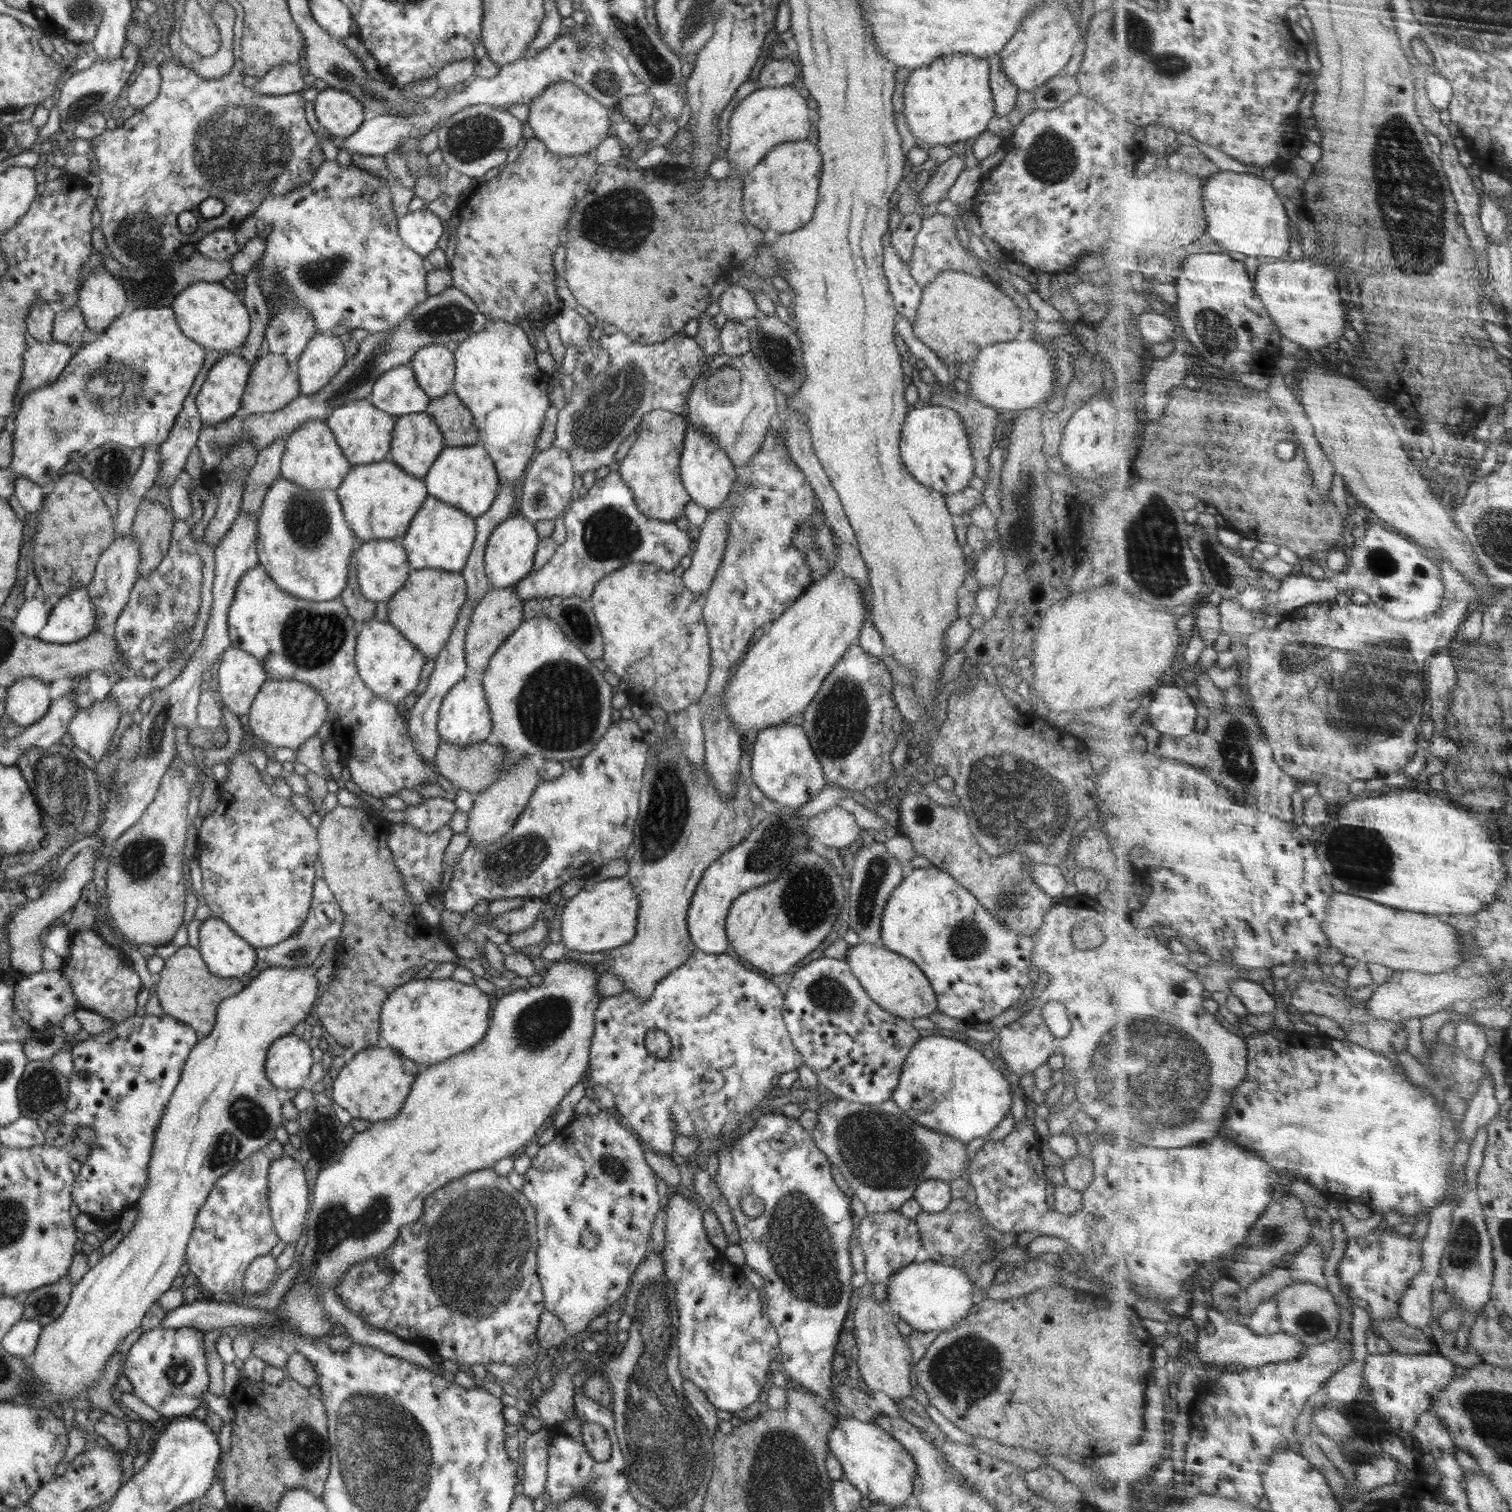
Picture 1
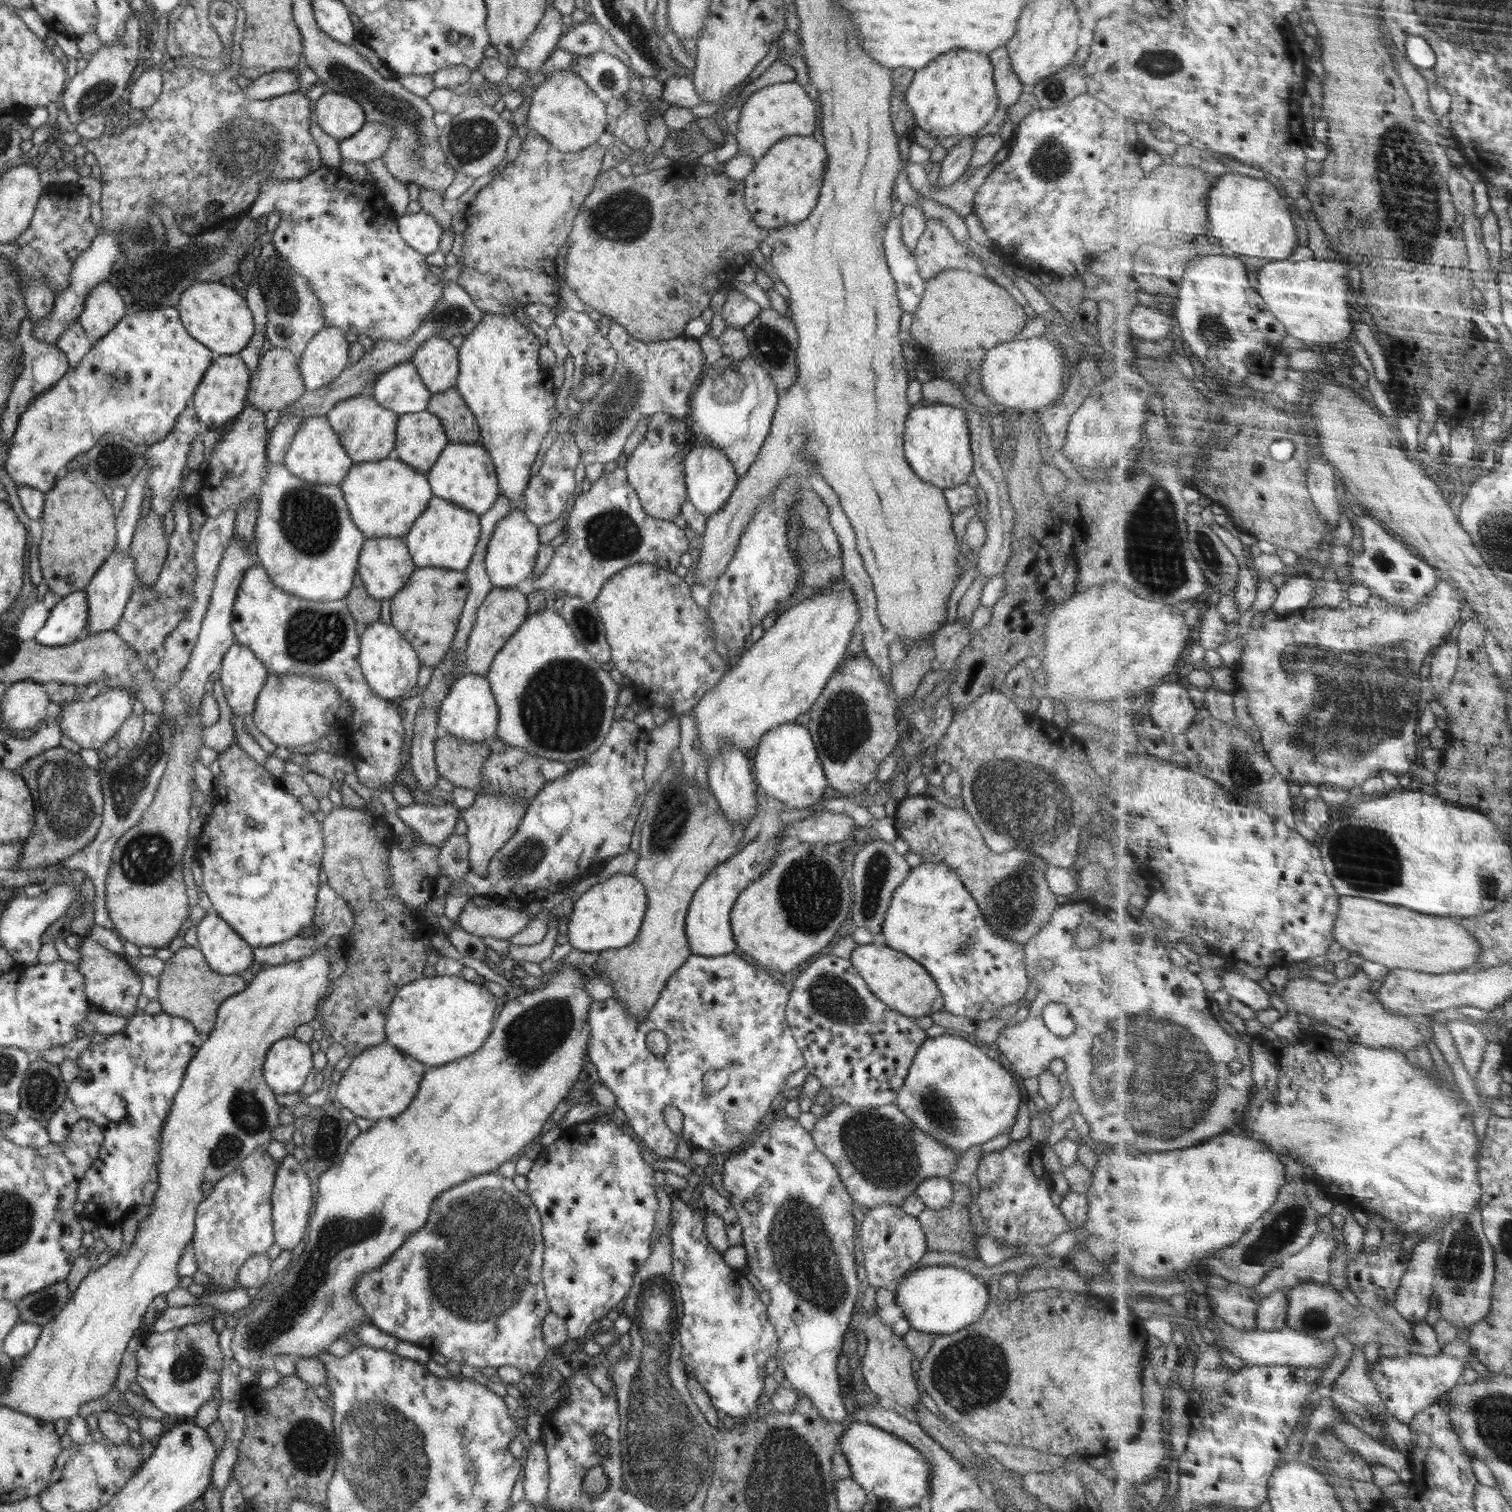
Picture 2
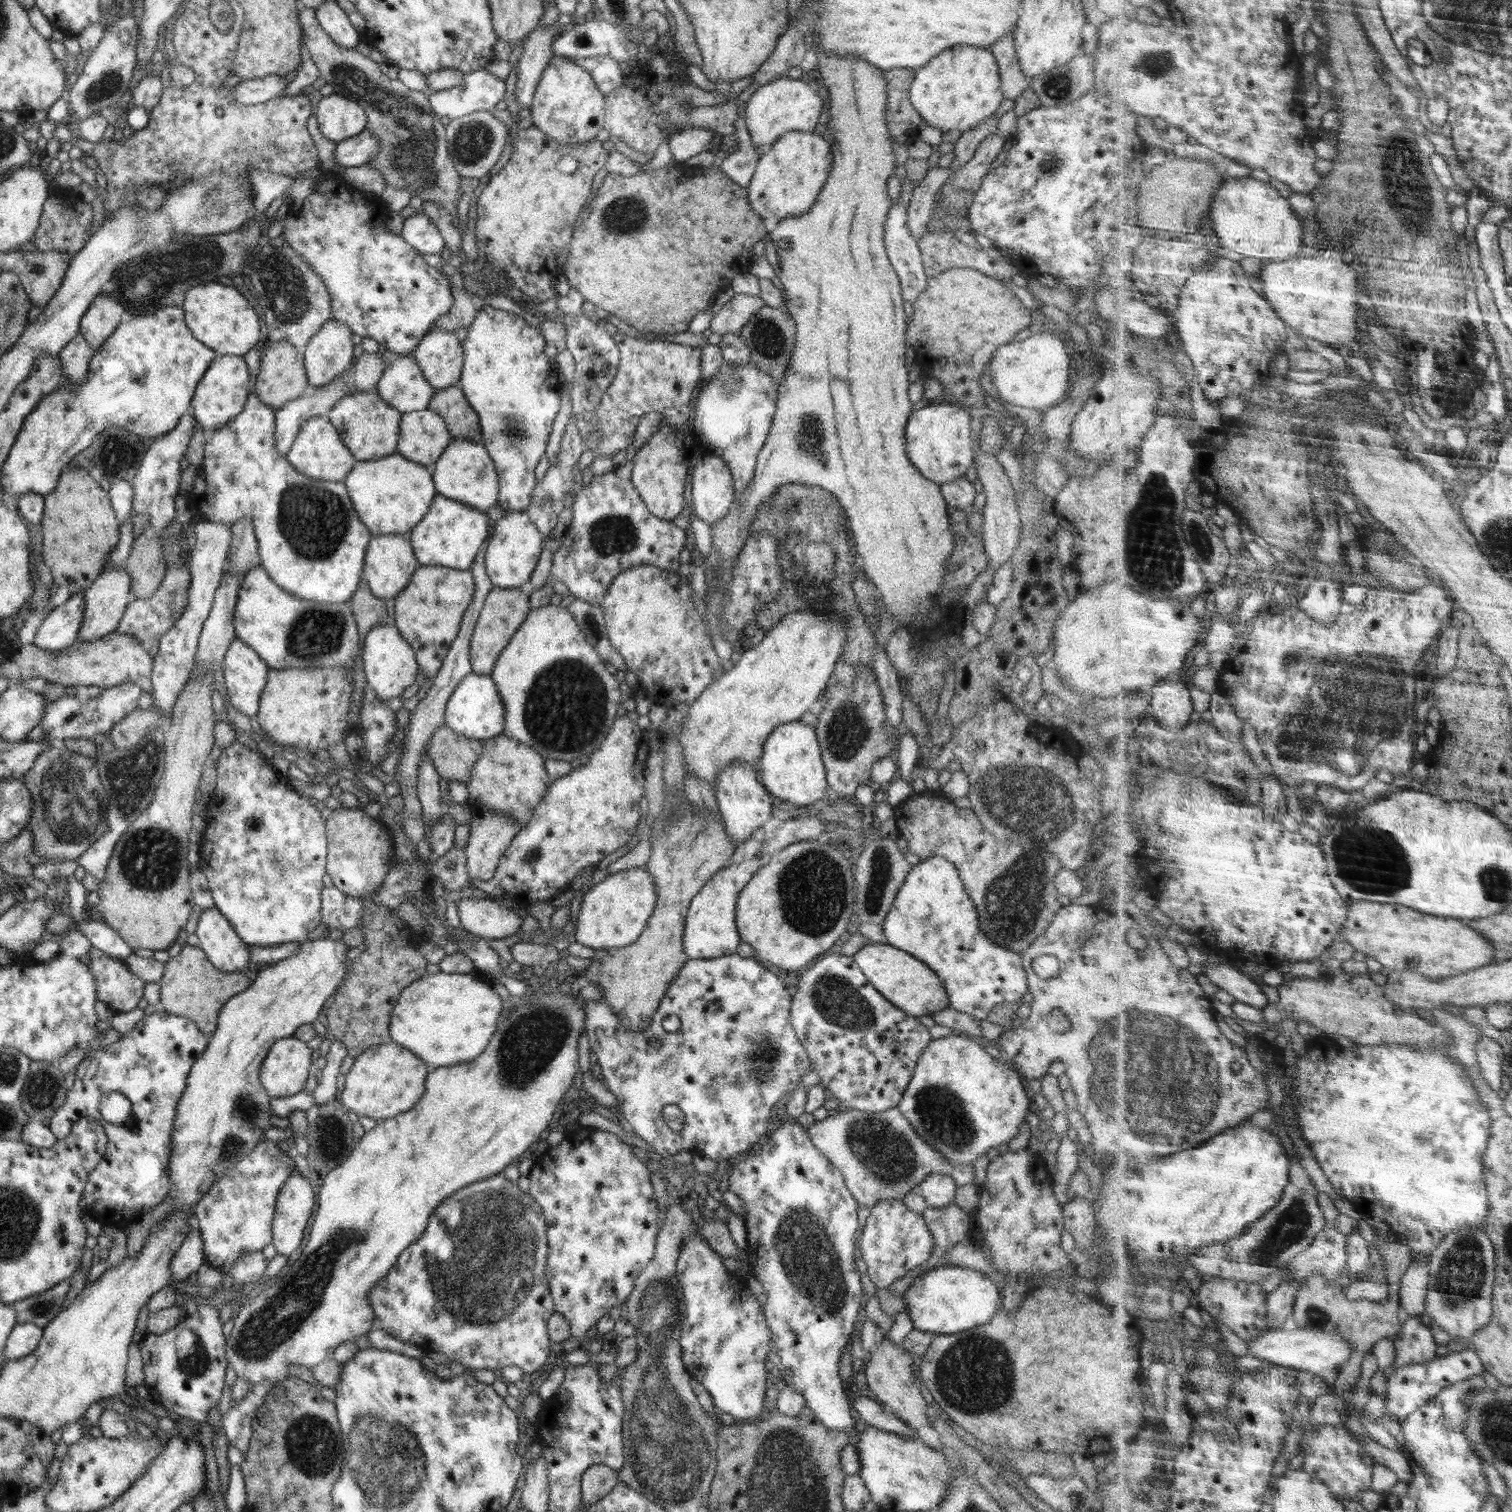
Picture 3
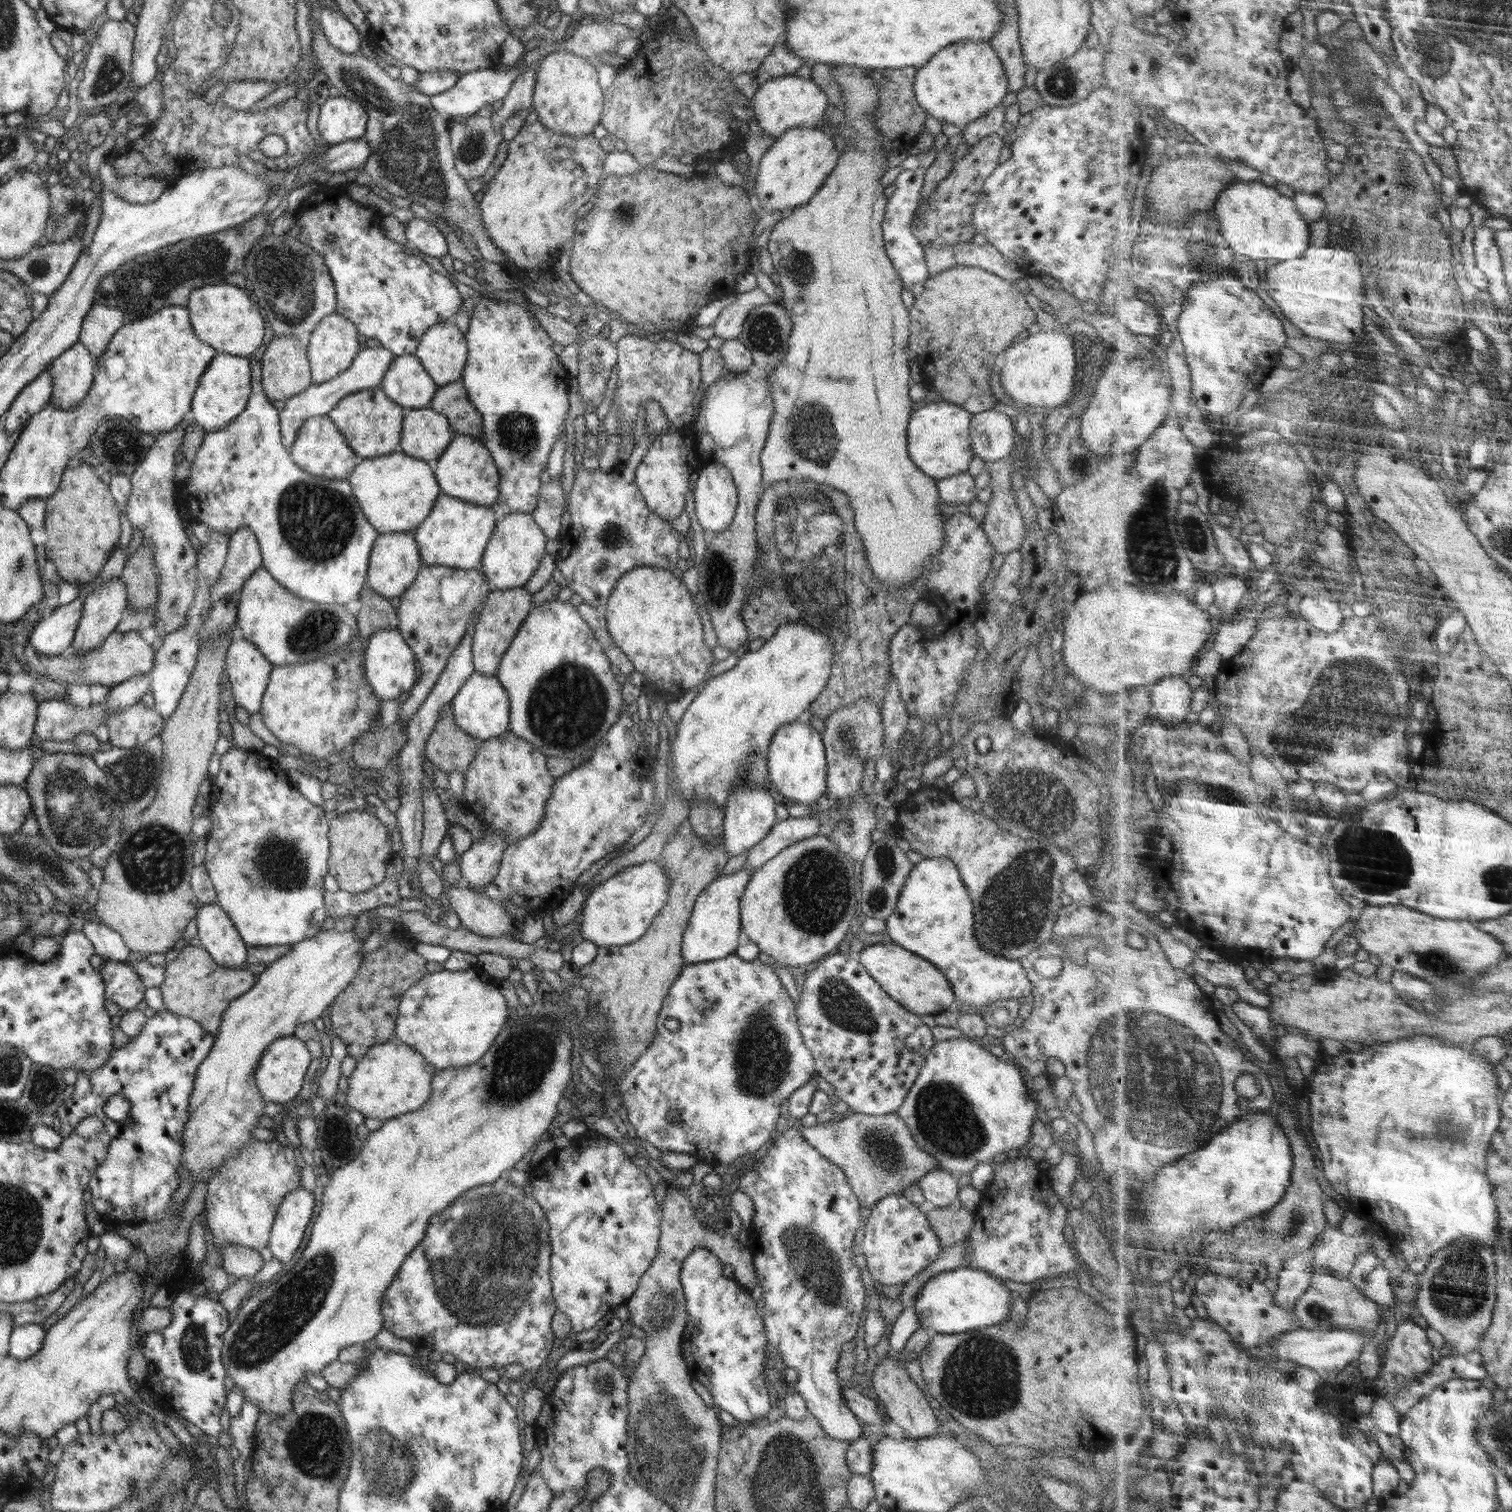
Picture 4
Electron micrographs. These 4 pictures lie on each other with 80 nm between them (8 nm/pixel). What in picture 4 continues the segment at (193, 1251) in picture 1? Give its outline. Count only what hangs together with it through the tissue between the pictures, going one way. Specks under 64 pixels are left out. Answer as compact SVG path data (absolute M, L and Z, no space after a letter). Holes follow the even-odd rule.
M275 1138L268 1141L253 1139L238 1156L229 1158L207 1182L207 1193L204 1201L206 1222L212 1234L215 1246L224 1247L229 1242L237 1242L242 1247L260 1251L268 1247L270 1231L276 1218L276 1211L286 1193L296 1187L302 1187L301 1169L306 1163L298 1147L283 1146Z

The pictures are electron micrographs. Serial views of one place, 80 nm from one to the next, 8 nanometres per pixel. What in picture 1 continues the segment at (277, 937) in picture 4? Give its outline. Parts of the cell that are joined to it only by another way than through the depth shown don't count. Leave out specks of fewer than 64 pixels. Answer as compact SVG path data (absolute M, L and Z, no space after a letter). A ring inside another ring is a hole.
M239 751L232 757L231 763L226 764L226 768L228 768L229 771L228 779L223 783L217 784L220 795L218 807L210 817L204 816L204 821L202 822L200 829L198 829L197 853L195 858L199 862L202 873L202 898L206 900L206 905L210 909L211 917L218 918L224 923L229 924L229 927L234 932L238 933L238 936L241 936L255 949L268 948L290 938L307 919L310 919L313 884L316 880L313 864L320 852L318 830L308 823L308 819L302 816L302 813L292 804L290 799L278 798L278 796L272 795L272 792L270 792L267 787L267 782L266 784L263 782L263 772L260 772L254 765L252 765L248 754Z

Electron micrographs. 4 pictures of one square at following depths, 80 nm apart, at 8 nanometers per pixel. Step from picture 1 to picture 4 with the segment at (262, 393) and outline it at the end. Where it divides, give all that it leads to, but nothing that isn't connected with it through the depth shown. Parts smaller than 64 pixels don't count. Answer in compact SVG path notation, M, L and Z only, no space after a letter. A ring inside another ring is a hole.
M292 335L274 337L270 343L263 347L259 354L259 364L262 388L268 400L271 402L286 401L290 397L304 392L313 383L307 350L306 341L303 342Z

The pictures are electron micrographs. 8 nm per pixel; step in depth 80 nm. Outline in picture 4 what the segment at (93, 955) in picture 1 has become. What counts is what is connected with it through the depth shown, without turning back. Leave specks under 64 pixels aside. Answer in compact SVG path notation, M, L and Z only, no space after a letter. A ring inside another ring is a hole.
M103 958L99 971L105 986L105 1000L116 1002L124 1010L136 1009L145 997L145 986L131 965Z

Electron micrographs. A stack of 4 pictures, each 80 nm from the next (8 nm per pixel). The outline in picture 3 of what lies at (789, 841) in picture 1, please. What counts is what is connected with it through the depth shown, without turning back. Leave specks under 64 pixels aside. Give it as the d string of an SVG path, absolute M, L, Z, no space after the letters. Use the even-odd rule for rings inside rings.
M753 857L744 859L739 864L726 865L694 896L683 932L684 952L689 959L718 958L737 952L742 943L736 926L737 898L763 863L762 858Z

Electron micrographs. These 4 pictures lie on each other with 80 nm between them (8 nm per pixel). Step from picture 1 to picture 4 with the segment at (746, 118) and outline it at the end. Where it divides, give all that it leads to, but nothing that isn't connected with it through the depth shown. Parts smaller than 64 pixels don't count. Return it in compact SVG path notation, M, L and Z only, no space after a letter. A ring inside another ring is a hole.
M794 73L778 76L765 82L756 92L750 111L755 114L755 119L763 128L763 132L777 138L789 128L819 126L822 124L827 106L826 94L820 87L810 78L802 78Z

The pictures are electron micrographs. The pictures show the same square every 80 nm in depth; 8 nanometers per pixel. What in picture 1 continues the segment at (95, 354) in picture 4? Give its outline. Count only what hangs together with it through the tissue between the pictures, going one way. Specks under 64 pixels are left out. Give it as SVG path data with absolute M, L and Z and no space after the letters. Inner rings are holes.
M100 267L85 276L78 293L78 309L86 328L97 335L106 332L110 324L118 319L127 303L122 283Z

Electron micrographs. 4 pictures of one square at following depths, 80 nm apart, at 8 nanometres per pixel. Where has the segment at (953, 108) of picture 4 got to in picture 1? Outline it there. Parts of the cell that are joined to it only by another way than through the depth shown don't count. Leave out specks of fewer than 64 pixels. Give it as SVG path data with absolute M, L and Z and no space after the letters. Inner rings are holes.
M954 53L934 60L928 66L912 70L905 80L904 116L916 144L922 149L928 146L949 146L960 140L969 144L987 130L990 118L995 116L994 101L989 83L989 60L974 55Z

